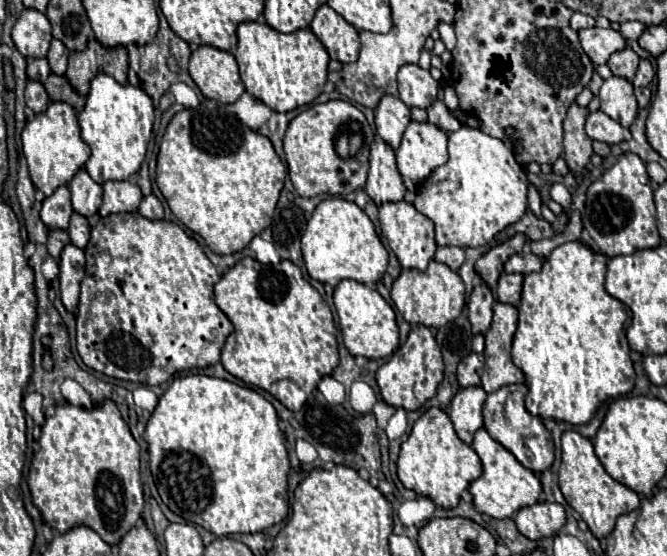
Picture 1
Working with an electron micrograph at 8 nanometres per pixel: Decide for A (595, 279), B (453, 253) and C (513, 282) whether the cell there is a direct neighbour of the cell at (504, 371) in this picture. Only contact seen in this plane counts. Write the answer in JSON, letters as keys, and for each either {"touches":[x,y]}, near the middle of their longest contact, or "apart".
{"A":{"touches":[511,347]},"B":"apart","C":{"touches":[507,302]}}

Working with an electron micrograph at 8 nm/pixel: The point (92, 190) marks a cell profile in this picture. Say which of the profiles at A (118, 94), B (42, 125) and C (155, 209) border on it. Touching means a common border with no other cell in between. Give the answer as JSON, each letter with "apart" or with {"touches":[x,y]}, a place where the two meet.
{"A":{"touches":[92,178]},"B":{"touches":[74,175]},"C":"apart"}

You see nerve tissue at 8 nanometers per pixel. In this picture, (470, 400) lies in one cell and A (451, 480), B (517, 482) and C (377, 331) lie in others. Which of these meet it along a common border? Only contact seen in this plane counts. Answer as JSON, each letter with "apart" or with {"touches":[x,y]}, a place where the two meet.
{"A":{"touches":[455,430]},"B":{"touches":[474,435]},"C":"apart"}

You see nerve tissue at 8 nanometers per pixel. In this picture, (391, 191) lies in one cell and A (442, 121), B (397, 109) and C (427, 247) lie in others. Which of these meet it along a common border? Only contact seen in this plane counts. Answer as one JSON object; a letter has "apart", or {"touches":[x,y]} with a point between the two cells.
{"A":"apart","B":{"touches":[386,142]},"C":{"touches":[390,202]}}

